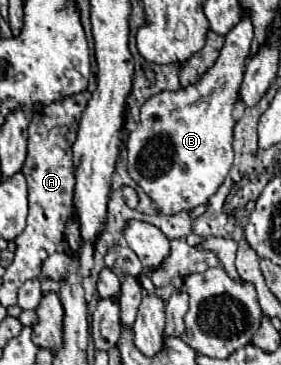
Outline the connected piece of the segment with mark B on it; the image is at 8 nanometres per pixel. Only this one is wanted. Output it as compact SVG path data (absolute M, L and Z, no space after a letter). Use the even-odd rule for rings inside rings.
M243 17L227 33L215 65L197 83L179 91L163 91L141 107L139 125L127 139L127 169L131 179L147 193L157 213L177 215L205 205L227 177L233 163L231 139L235 119L231 113L237 105L251 39L253 25Z

